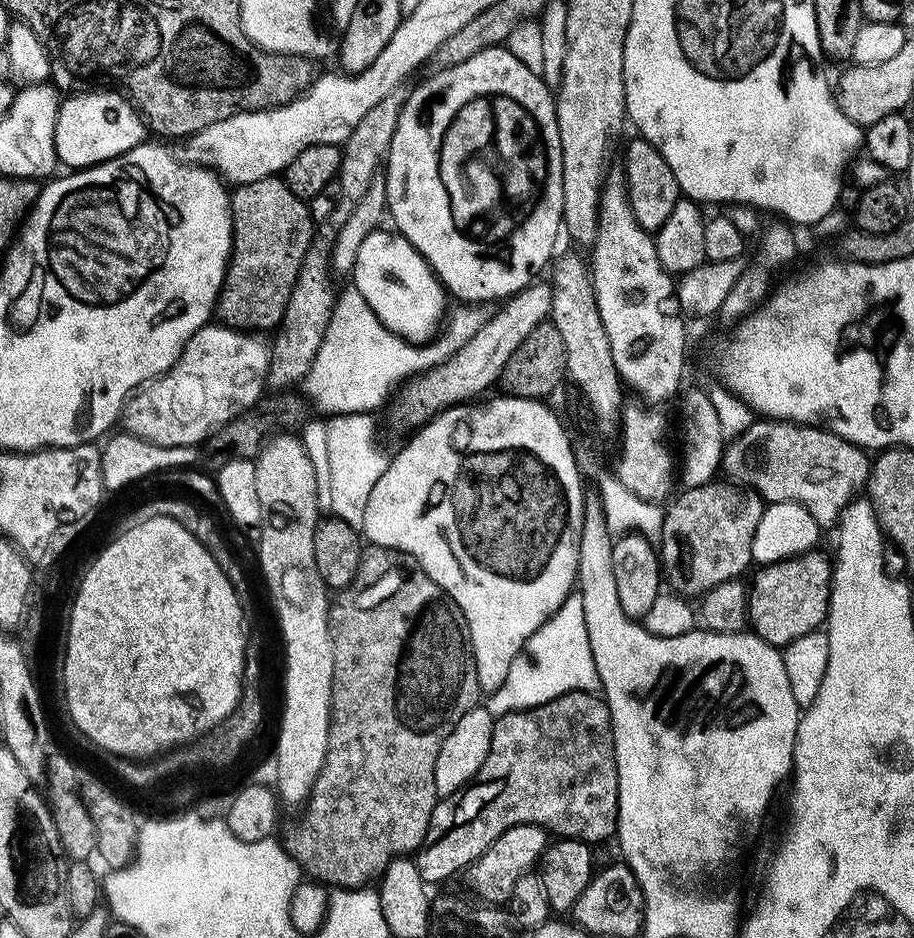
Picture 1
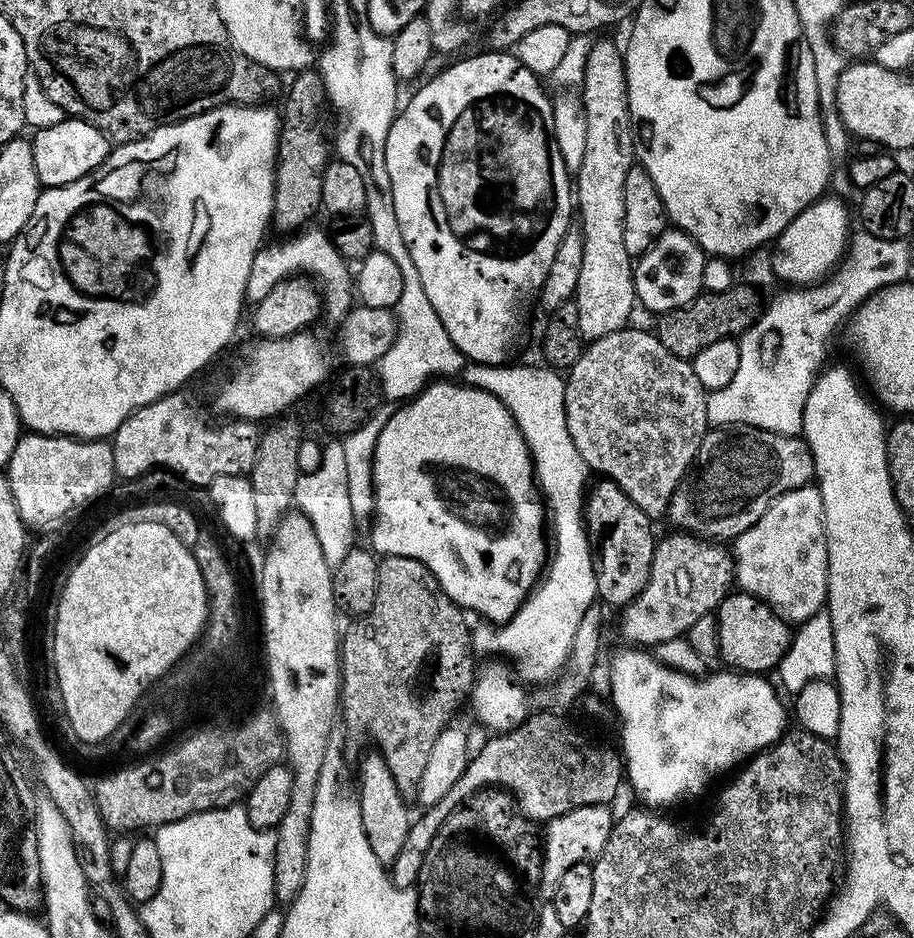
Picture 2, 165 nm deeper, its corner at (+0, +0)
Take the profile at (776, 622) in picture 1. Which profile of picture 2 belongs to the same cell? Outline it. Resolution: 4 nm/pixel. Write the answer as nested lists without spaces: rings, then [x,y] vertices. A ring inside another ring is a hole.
[[[739,590],[729,591],[723,602],[714,613],[717,626],[717,646],[719,659],[724,659],[729,669],[749,674],[768,674],[768,671],[779,669],[780,659],[786,654],[794,635],[787,620],[773,610],[769,604],[763,604],[756,596]]]

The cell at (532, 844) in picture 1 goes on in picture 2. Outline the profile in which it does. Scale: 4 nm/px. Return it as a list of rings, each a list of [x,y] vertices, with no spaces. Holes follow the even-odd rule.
[[[599,804],[598,806],[578,806],[578,810],[570,810],[558,818],[547,821],[542,828],[542,840],[544,836],[544,861],[540,864],[540,900],[551,901],[554,890],[558,886],[558,878],[570,870],[575,864],[587,864],[594,862],[602,854],[606,846],[606,838],[610,838],[610,830],[613,826],[613,819],[609,805]]]

